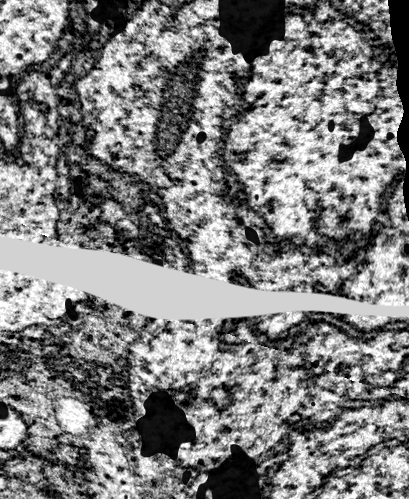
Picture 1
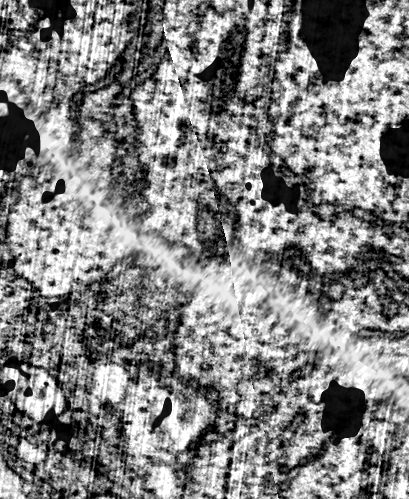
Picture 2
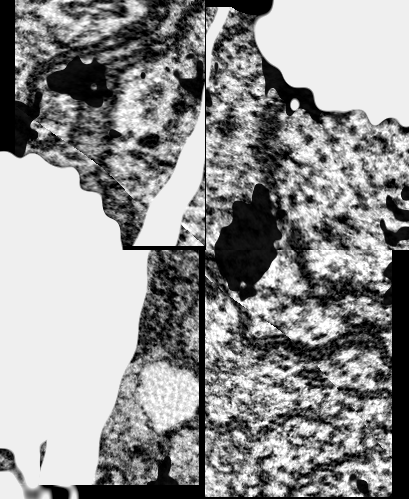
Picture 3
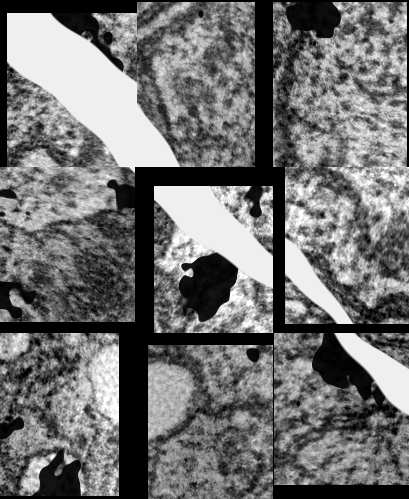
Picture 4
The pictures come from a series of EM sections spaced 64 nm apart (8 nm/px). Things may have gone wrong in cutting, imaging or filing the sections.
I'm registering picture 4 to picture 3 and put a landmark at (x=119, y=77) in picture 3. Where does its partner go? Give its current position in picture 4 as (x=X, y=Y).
(x=158, y=50)

